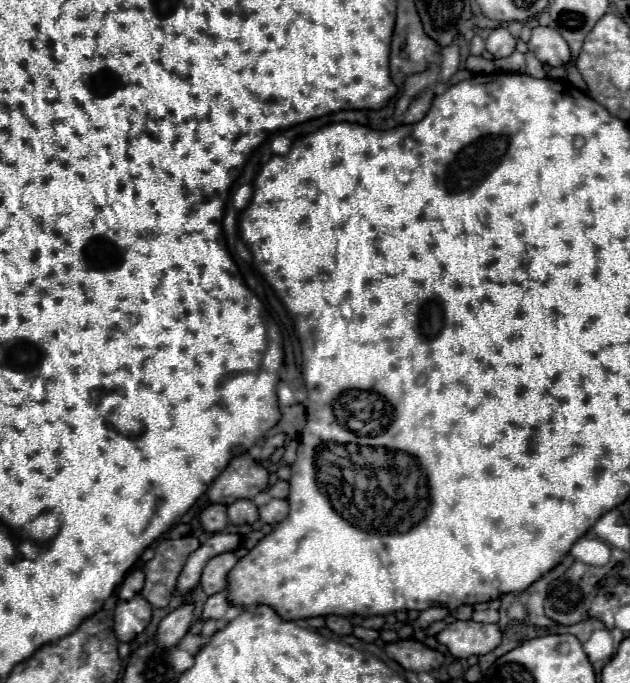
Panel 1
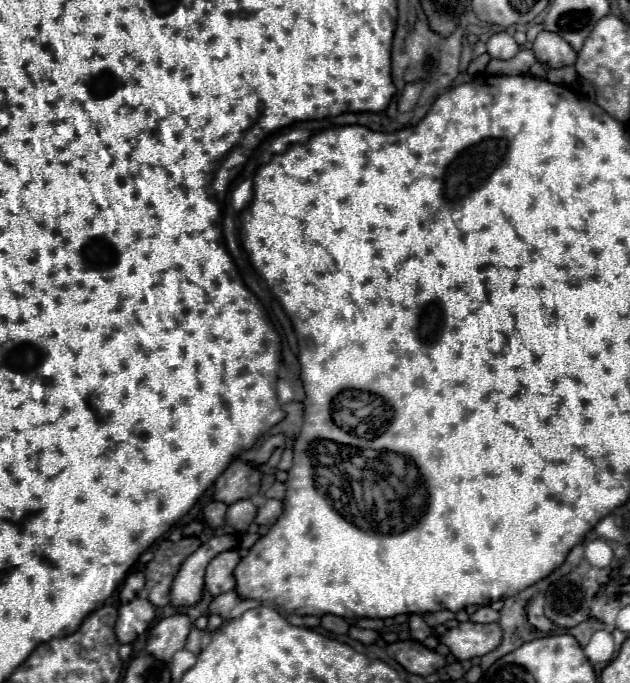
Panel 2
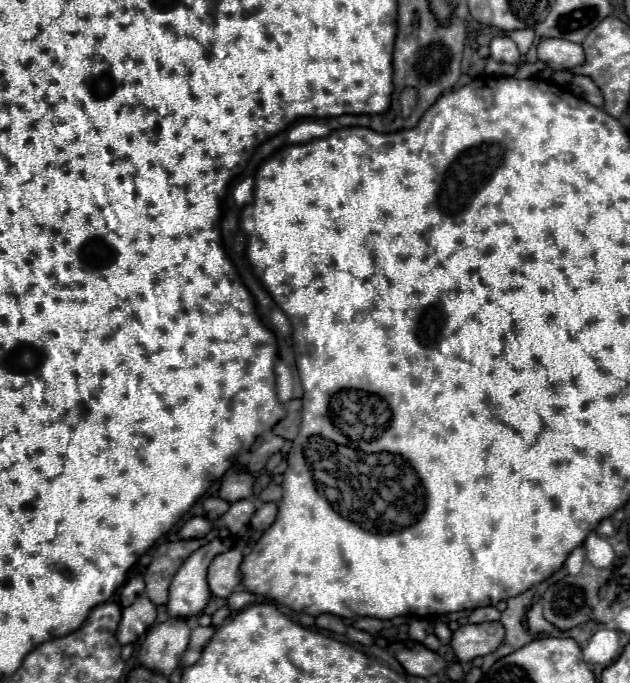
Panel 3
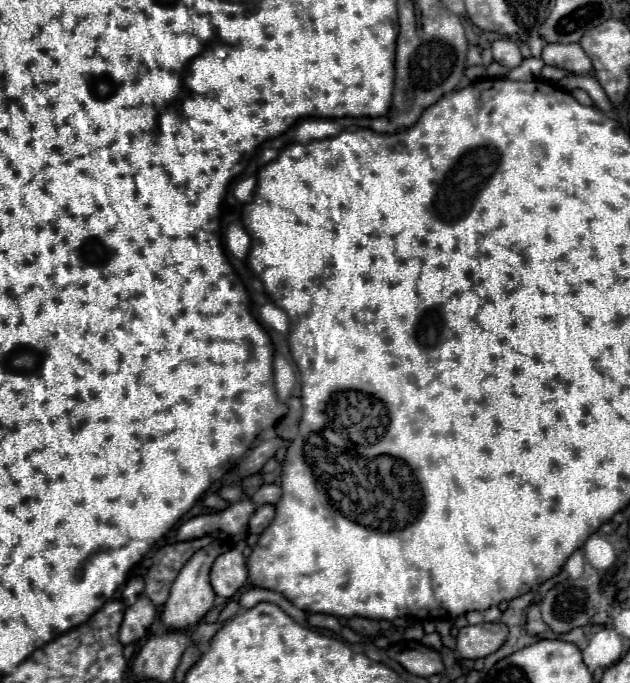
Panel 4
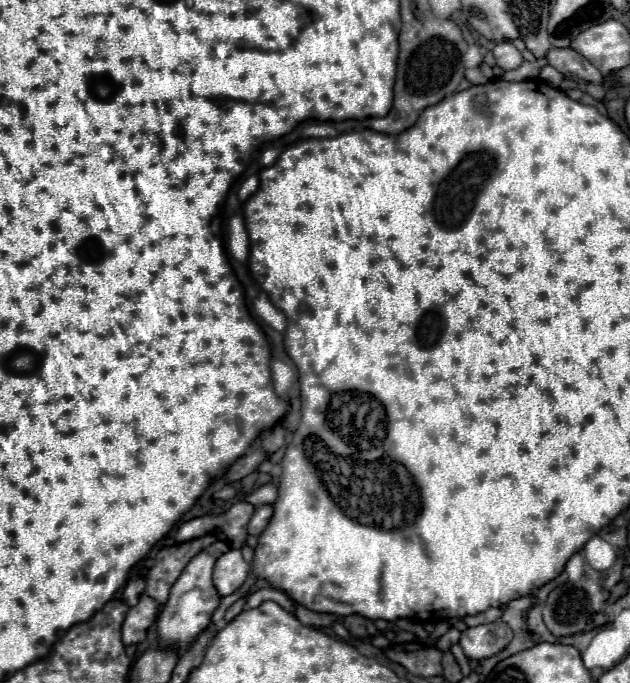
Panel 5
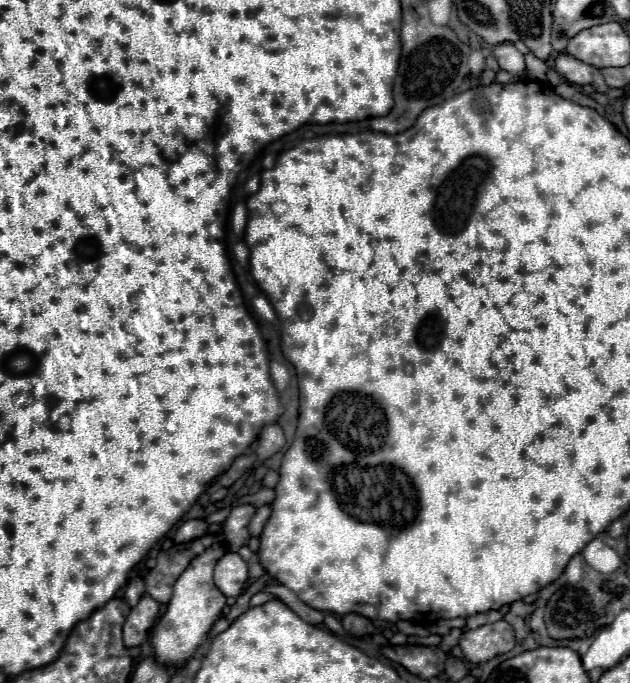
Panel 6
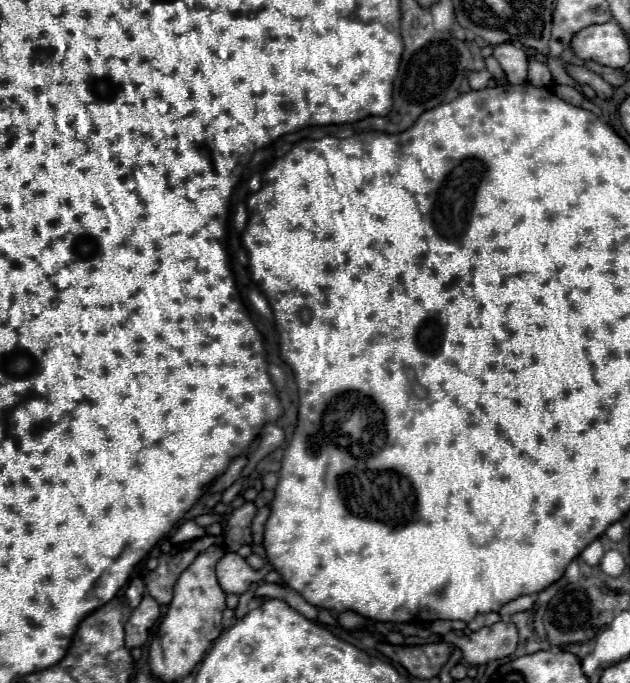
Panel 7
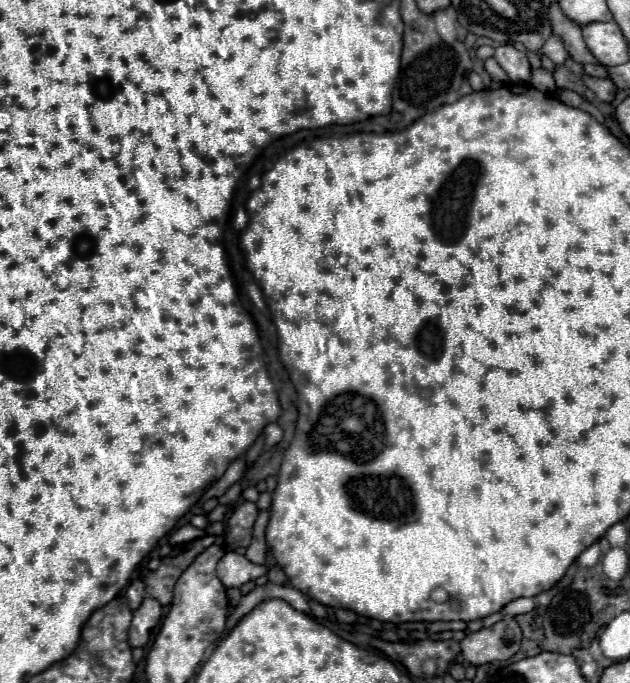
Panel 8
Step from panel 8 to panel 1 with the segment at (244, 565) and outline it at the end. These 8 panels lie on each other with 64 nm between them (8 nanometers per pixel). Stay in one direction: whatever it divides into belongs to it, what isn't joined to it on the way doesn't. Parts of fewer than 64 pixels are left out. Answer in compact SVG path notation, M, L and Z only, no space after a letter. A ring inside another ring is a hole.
M224 552L214 556L206 566L204 572L200 576L200 586L202 590L210 596L216 592L222 592L226 588L226 576L228 572L234 568L234 564L238 562L234 552Z

